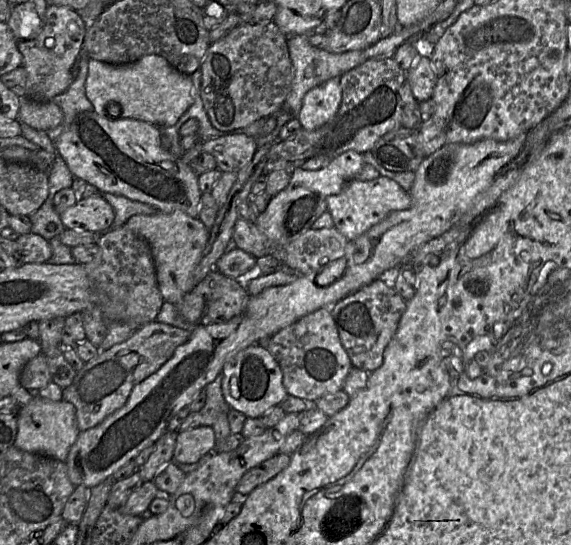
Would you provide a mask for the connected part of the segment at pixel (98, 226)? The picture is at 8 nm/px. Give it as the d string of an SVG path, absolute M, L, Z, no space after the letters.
M98 195L77 200L60 217L65 228L102 233L113 224L115 213L110 203Z

